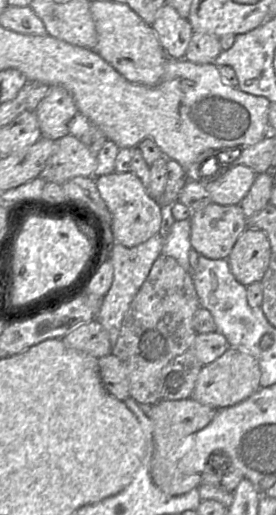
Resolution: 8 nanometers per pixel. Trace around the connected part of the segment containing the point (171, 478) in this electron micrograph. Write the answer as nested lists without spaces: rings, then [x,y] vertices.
[[[193,398],[160,400],[153,404],[150,416],[154,428],[150,474],[154,484],[167,495],[182,495],[201,485],[201,474],[184,474],[178,469],[181,444],[186,437],[205,428],[217,411],[218,409],[203,405]]]

